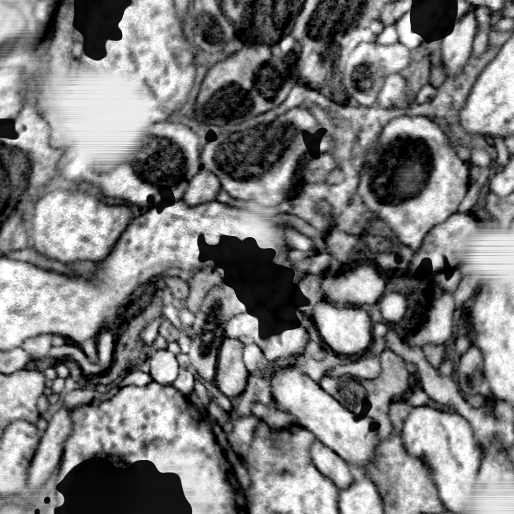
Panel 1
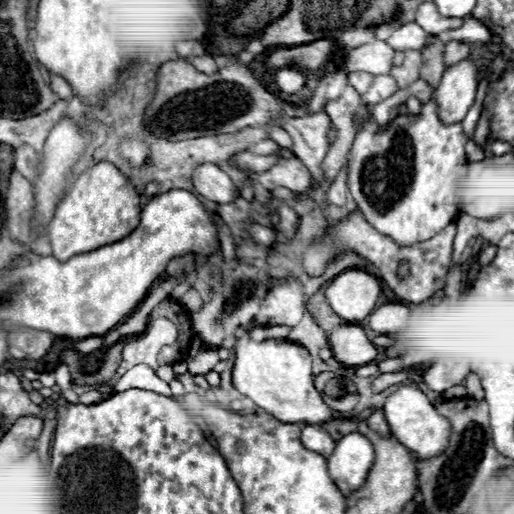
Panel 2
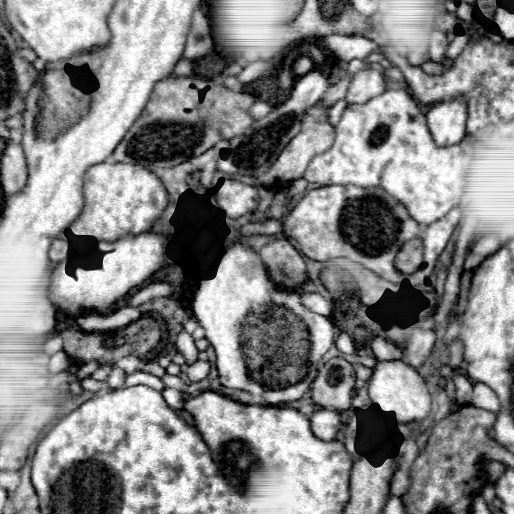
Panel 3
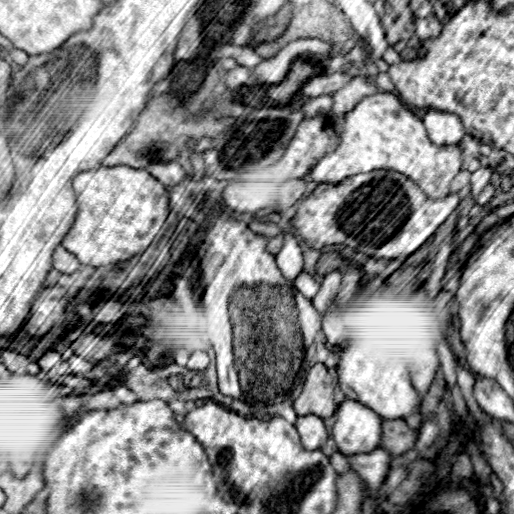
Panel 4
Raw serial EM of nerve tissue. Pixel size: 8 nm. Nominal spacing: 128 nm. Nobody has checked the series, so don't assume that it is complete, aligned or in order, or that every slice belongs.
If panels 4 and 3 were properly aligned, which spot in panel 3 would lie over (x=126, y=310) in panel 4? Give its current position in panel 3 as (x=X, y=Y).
(x=114, y=302)

